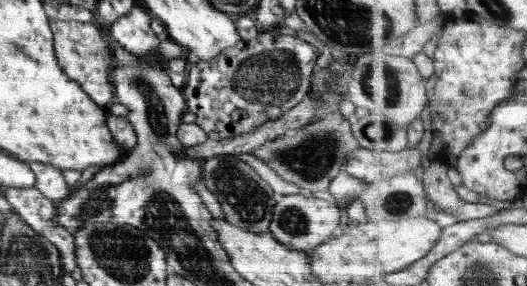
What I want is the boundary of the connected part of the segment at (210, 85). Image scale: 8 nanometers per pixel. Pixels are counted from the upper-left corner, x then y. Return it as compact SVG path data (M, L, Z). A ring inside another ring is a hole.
M259 33L257 38L242 42L234 48L223 51L219 56L207 62L198 61L188 65L185 84L181 88L186 99L186 111L197 117L198 124L211 140L233 138L243 132L251 132L264 122L280 118L305 100L312 83L318 49L295 36Z

